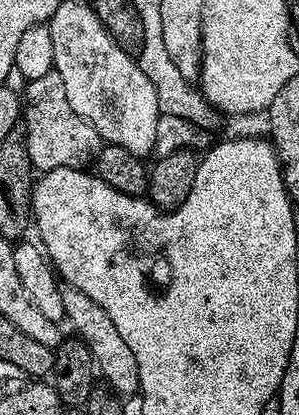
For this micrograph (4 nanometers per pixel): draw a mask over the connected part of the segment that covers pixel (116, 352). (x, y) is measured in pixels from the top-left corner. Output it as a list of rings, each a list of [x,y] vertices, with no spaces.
[[[65,285],[62,289],[62,308],[67,325],[70,324],[76,329],[75,337],[83,342],[84,347],[92,354],[92,360],[99,377],[101,374],[109,382],[105,383],[117,395],[139,395],[138,360],[134,360],[134,352],[130,352],[126,340],[122,340],[122,335],[118,332],[118,328],[114,328],[110,316],[106,316],[106,312],[102,312],[102,308],[98,308],[98,304],[94,304],[94,300],[90,300],[90,296],[86,296],[86,292],[69,285]]]

